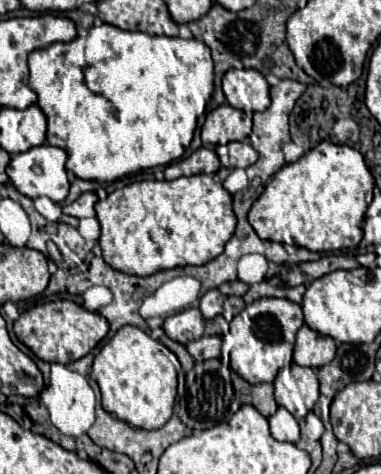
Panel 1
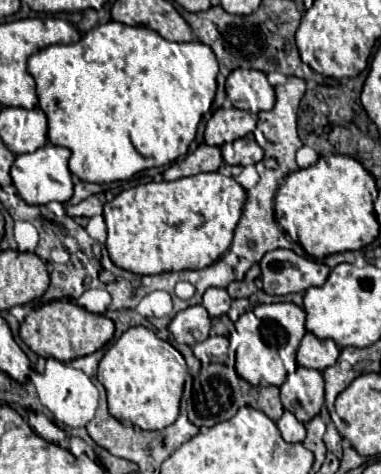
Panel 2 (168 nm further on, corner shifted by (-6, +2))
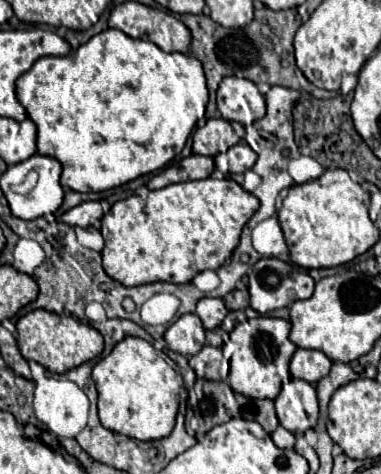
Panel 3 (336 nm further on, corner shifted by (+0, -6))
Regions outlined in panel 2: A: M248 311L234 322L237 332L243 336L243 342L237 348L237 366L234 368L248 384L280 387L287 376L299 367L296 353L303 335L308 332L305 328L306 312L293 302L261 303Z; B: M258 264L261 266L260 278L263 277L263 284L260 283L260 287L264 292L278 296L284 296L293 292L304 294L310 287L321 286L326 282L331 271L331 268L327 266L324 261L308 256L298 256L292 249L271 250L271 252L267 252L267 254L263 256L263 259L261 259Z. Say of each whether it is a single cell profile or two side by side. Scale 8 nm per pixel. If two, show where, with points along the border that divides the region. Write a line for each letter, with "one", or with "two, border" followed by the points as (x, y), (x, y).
A: one
B: one

